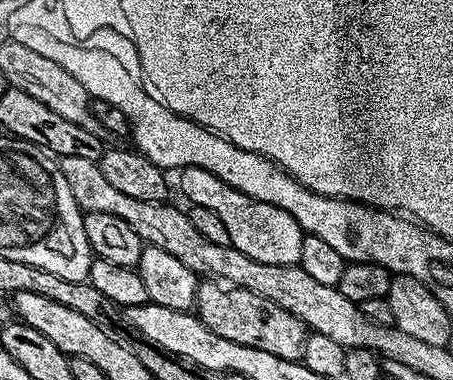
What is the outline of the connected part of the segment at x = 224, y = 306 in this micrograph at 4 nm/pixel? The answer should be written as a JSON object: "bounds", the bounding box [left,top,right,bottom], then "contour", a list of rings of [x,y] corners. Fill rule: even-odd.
{"bounds":[194,280,309,362],"contour":[[[204,280],[196,287],[194,310],[200,322],[210,328],[210,332],[218,332],[218,336],[226,336],[226,340],[262,348],[262,352],[282,356],[282,360],[298,362],[304,357],[304,345],[309,336],[304,323],[286,312],[286,308],[278,308],[278,304],[255,294],[254,291],[225,284],[220,280]]]}

